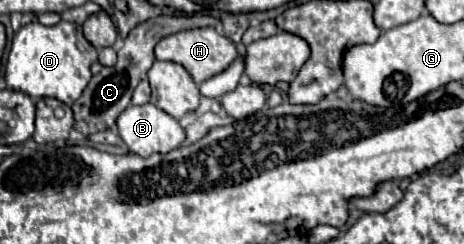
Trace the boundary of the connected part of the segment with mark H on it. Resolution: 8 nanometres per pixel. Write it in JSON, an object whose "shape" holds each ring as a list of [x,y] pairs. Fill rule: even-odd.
{"shape":[[[205,27],[205,29],[179,31],[179,33],[163,37],[155,45],[155,57],[161,59],[161,61],[173,61],[173,63],[183,65],[189,71],[189,75],[193,77],[193,81],[199,85],[205,79],[209,79],[209,77],[221,73],[223,69],[227,69],[229,63],[237,57],[237,49],[235,49],[231,39],[227,39],[225,35],[215,31],[213,27]]]}

